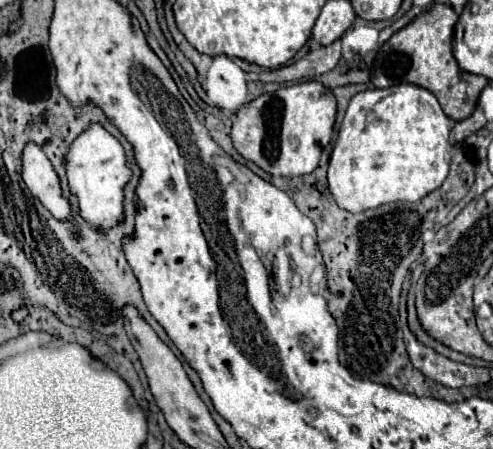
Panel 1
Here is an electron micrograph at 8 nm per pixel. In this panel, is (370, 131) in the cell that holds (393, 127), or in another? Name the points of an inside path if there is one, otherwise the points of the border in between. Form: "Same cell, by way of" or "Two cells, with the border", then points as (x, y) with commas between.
Same cell, by way of (384, 138)

